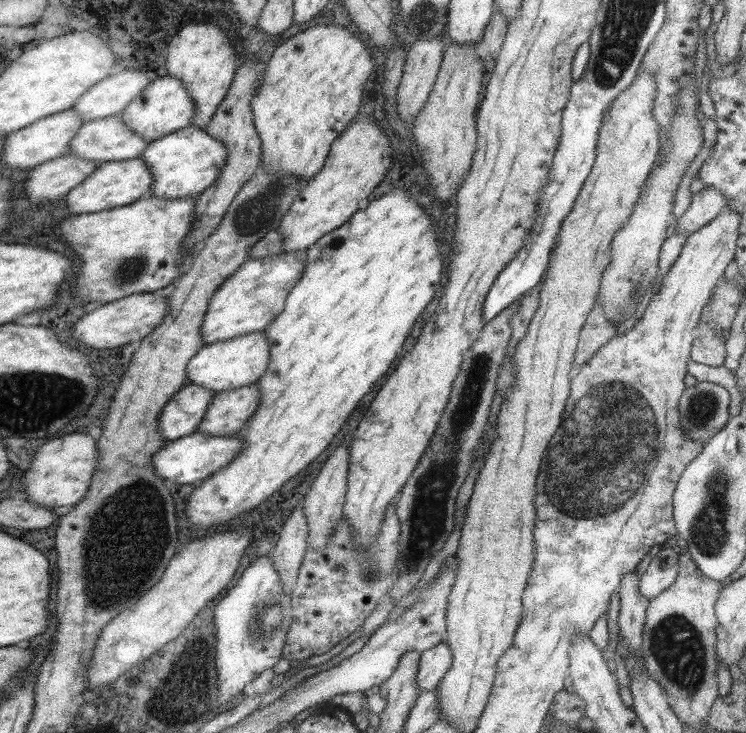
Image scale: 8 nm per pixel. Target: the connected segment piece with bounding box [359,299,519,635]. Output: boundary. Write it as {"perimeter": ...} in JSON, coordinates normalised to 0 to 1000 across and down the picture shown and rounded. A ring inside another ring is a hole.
{"perimeter":[[[696,408],[676,420],[664,435],[650,441],[642,462],[623,479],[617,506],[613,516],[607,517],[605,543],[590,568],[574,611],[570,611],[568,622],[529,681],[538,723],[536,759],[532,759],[531,769],[532,794],[521,801],[516,816],[511,817],[500,838],[483,854],[483,866],[499,864],[517,847],[527,827],[559,797],[578,759],[591,750],[607,720],[610,679],[630,641],[634,615],[642,607],[647,587],[653,584],[655,551],[665,532],[666,506],[686,454],[681,437],[690,428],[693,412]]]}

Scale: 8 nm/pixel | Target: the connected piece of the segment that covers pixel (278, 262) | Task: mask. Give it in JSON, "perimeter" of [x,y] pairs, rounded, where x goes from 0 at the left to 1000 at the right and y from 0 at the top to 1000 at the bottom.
{"perimeter":[[[410,342],[387,344],[386,347],[375,345],[345,355],[332,352],[324,359],[318,370],[300,382],[295,393],[291,393],[291,397],[280,409],[273,437],[269,437],[271,473],[298,467],[299,464],[311,464],[318,458],[354,452],[370,435],[370,431],[381,423],[382,408],[387,397],[395,392],[398,382],[402,382],[403,374],[408,371],[410,352]]]}

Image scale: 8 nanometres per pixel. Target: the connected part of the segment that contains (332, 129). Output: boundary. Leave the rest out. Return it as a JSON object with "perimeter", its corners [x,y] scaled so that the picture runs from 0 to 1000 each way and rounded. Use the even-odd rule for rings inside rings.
{"perimeter":[[[441,25],[436,34],[422,34],[390,48],[362,74],[351,98],[336,139],[338,164],[353,196],[353,222],[349,229],[358,236],[390,236],[410,250],[430,232],[446,192],[479,158],[487,117],[500,98],[500,79],[468,41],[449,34]]]}

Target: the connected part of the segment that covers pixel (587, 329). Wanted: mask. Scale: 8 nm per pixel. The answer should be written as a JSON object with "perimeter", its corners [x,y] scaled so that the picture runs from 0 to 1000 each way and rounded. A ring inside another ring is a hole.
{"perimeter":[[[800,408],[776,457],[772,483],[768,484],[767,499],[769,506],[786,491],[790,491],[792,484],[798,483],[808,469],[824,458],[823,446],[815,442],[810,431],[811,426],[806,420],[806,412]]]}

